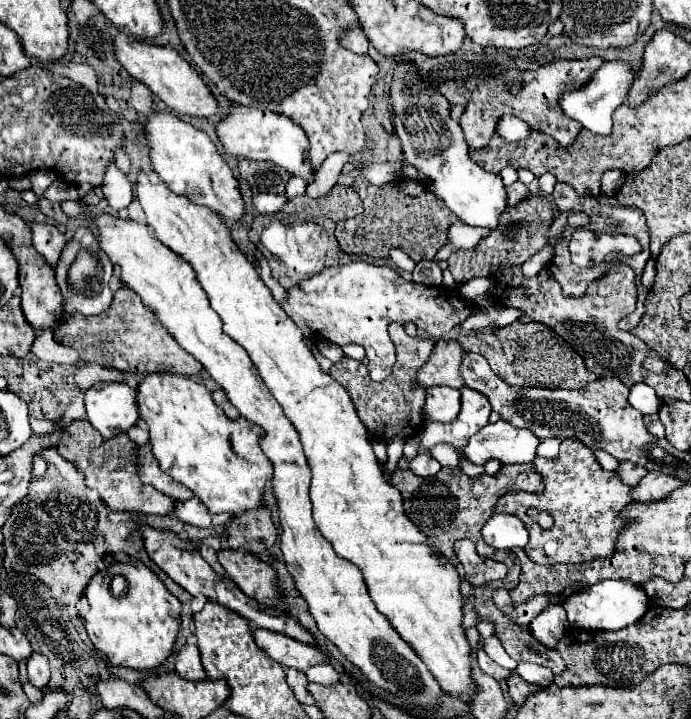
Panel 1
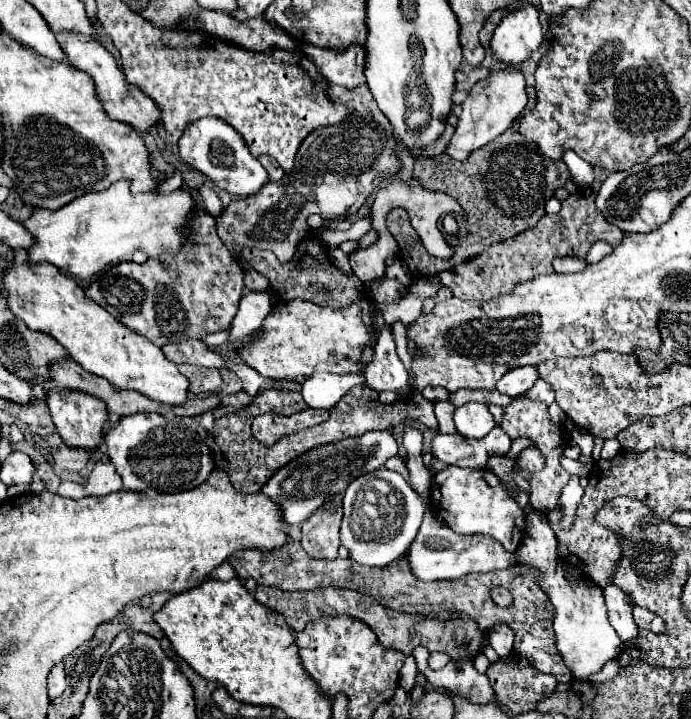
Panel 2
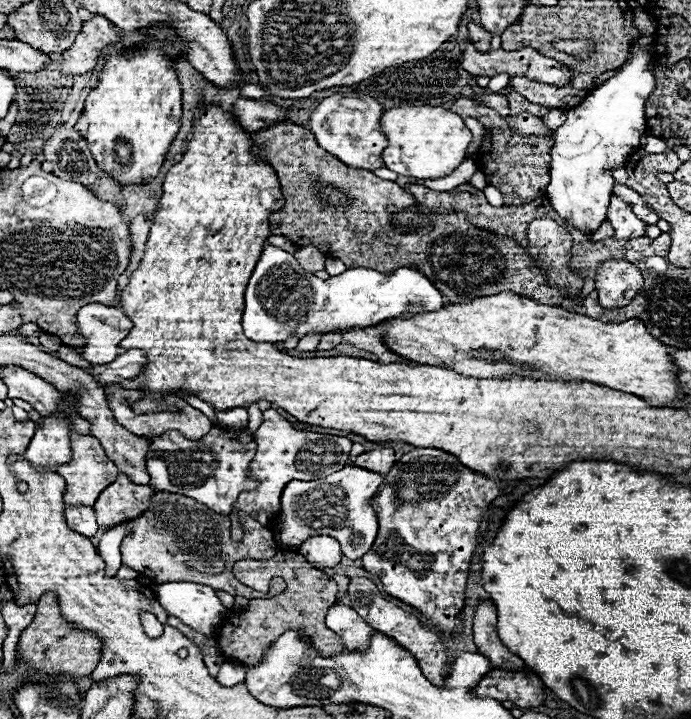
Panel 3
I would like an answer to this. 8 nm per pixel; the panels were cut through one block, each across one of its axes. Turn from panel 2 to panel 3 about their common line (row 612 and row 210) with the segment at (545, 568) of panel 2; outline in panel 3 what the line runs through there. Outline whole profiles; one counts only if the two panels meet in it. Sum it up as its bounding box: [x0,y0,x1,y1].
[546,36,654,234]

